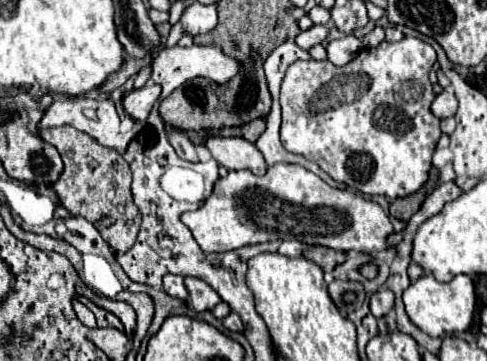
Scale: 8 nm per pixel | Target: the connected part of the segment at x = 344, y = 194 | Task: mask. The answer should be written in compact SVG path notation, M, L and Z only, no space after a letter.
M291 163L271 165L263 177L251 171L229 171L215 183L205 205L185 213L181 221L189 227L193 239L205 253L225 253L245 245L297 239L307 245L323 245L343 253L359 251L375 255L391 249L387 239L393 233L387 213L377 203L347 189L329 187L315 173Z

